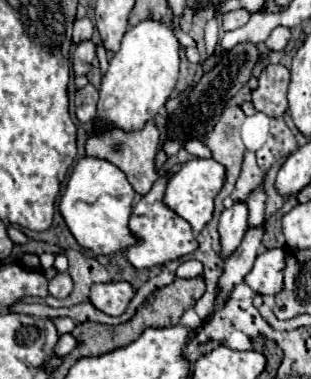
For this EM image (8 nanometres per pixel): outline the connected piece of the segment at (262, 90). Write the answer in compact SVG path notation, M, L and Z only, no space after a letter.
M265 65L257 89L251 91L253 107L269 117L281 117L287 111L289 69L285 65Z

